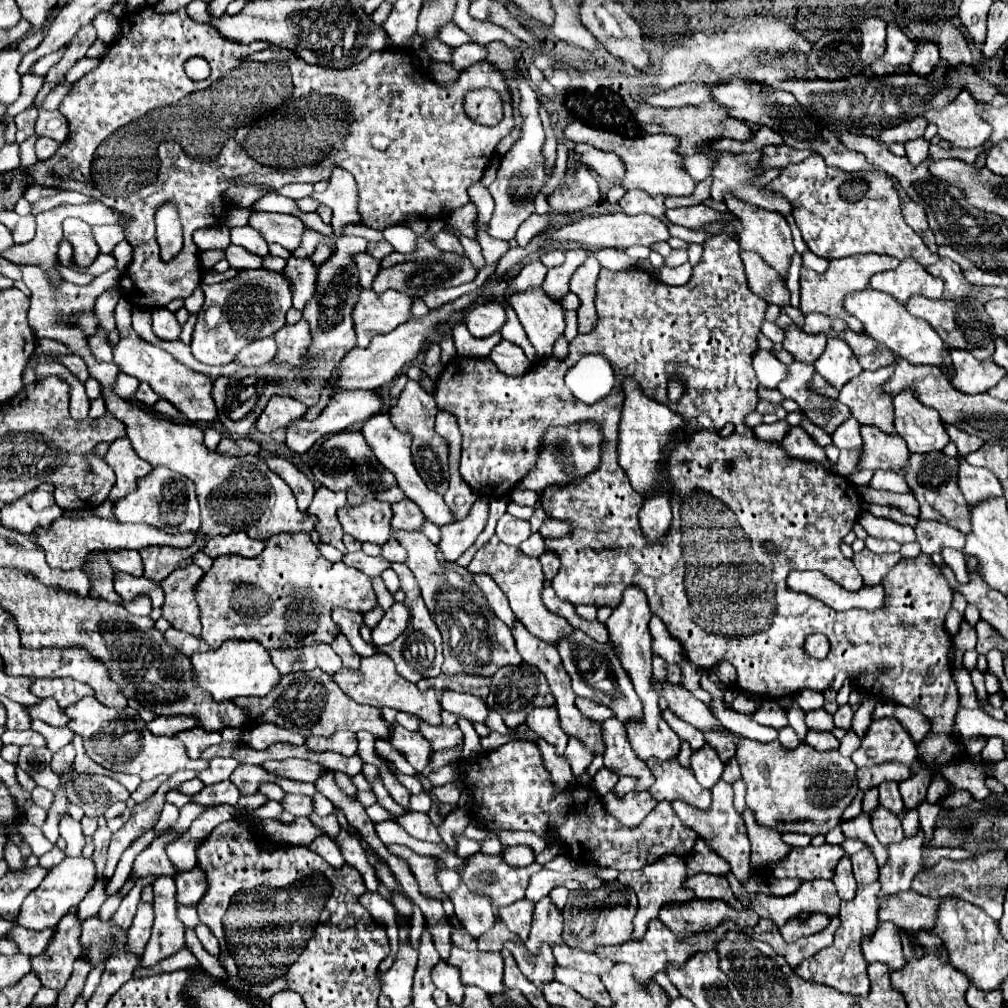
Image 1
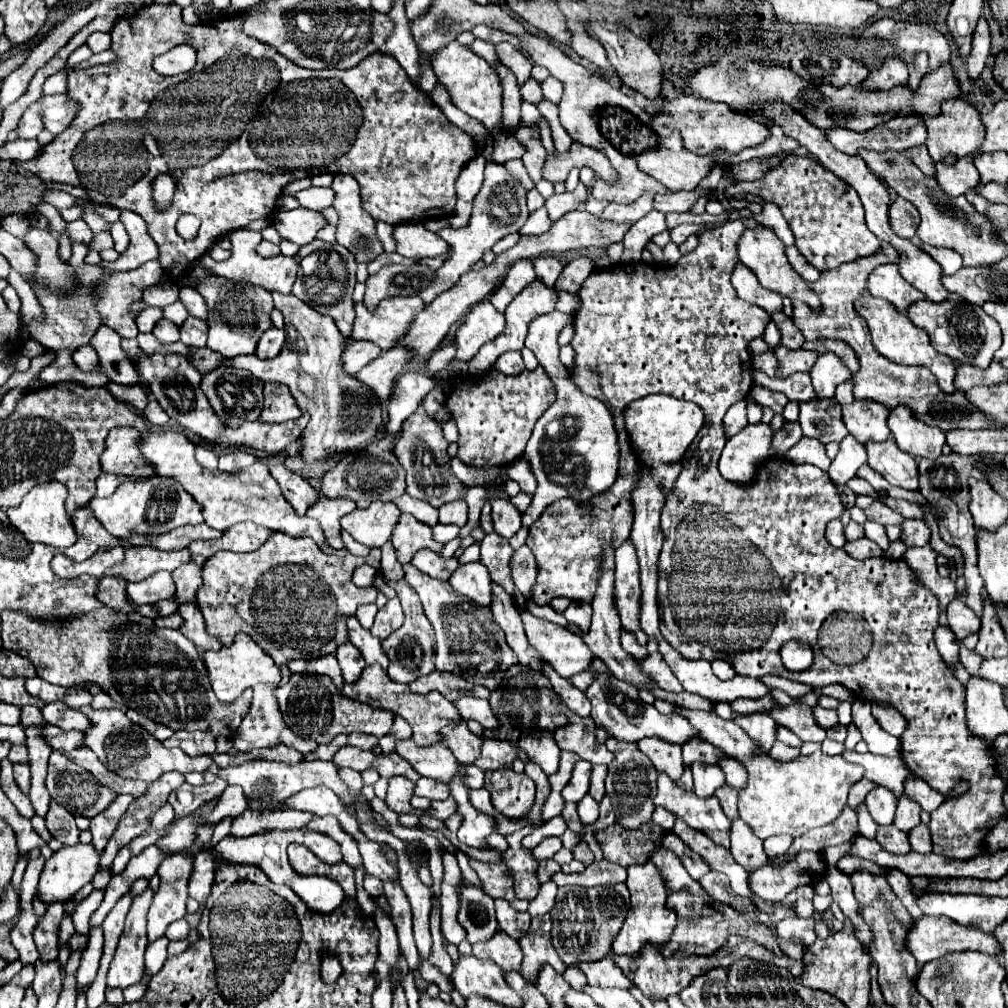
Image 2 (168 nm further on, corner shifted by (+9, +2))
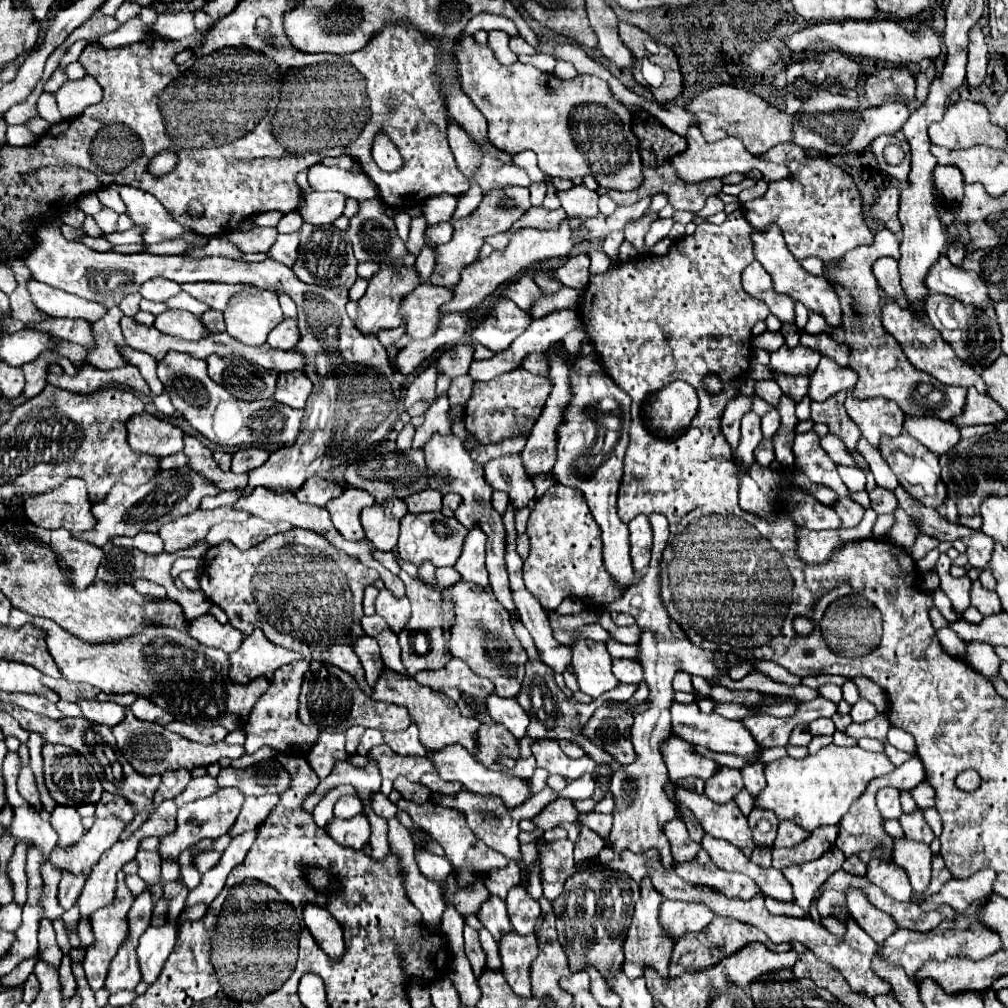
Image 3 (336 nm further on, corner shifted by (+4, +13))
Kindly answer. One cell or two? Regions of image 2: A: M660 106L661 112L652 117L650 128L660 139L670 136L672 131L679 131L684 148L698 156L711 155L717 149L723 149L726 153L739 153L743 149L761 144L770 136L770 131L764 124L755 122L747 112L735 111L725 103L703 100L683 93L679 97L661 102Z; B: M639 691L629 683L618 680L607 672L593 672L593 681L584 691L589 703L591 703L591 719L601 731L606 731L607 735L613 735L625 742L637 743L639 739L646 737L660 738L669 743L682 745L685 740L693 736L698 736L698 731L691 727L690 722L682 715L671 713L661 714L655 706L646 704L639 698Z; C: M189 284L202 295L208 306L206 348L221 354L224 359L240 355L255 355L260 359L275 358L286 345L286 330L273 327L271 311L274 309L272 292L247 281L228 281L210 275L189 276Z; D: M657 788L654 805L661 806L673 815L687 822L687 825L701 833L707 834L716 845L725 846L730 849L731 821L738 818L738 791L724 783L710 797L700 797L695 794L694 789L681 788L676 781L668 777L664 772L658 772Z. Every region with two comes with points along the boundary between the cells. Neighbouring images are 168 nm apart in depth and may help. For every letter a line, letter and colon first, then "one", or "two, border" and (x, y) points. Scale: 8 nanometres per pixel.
A: one
B: one
C: two, border (272, 327), (267, 329), (258, 338), (254, 353)
D: two, border (714, 794), (724, 815), (730, 821)

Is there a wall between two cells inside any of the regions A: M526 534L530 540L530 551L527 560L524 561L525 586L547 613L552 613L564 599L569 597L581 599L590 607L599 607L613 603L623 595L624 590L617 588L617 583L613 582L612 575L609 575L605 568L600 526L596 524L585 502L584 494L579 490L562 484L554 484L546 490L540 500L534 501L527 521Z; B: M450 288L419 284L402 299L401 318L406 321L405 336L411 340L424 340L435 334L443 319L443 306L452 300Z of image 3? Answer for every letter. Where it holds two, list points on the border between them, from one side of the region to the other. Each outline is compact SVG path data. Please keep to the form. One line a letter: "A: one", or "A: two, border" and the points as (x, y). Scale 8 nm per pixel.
A: one
B: one

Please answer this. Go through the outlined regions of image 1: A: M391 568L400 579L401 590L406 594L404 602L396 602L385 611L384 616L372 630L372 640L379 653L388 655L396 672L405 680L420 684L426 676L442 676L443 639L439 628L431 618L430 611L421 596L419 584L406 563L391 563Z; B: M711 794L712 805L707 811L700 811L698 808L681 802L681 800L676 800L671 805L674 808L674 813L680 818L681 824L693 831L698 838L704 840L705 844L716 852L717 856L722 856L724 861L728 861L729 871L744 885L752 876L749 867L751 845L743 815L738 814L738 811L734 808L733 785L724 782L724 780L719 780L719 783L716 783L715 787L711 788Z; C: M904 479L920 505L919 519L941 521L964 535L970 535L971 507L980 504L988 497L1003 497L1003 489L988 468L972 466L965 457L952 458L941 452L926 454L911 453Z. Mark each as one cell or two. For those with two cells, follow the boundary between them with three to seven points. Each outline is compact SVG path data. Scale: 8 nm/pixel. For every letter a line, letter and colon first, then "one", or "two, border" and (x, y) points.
A: two, border (402, 603), (409, 609), (410, 613), (405, 630), (391, 642), (379, 647)
B: one
C: two, border (958, 458), (957, 484), (963, 498), (971, 506)

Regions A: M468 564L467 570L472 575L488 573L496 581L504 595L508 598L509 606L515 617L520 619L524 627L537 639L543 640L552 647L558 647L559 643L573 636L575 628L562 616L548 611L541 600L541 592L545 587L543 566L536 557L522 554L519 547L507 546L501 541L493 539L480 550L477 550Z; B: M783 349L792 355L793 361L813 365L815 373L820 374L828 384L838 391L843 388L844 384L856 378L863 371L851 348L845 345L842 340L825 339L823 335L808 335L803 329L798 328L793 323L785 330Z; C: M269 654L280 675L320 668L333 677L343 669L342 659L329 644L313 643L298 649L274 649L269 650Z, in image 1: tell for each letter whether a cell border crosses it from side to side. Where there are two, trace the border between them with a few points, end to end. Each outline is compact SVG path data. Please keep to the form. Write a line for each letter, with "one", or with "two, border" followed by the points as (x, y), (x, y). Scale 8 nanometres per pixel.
A: one
B: two, border (827, 339), (825, 348), (813, 364)
C: one

